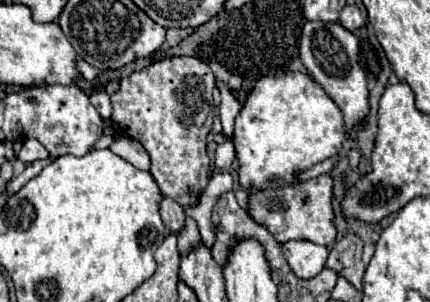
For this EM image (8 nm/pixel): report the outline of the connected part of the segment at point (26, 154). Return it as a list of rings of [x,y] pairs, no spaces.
[[[27,139],[23,143],[23,149],[17,153],[17,159],[27,163],[27,165],[33,161],[39,161],[39,159],[47,159],[47,157],[49,157],[47,149],[37,139]]]

